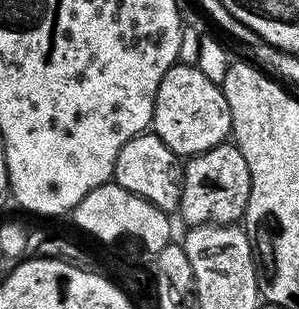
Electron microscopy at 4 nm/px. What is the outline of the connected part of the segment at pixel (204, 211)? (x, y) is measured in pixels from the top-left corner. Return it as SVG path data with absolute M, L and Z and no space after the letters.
M225 143L211 149L208 153L201 153L187 162L184 170L184 195L179 216L184 216L185 226L195 227L198 225L223 225L225 227L235 226L243 222L244 212L250 203L250 191L252 180L250 179L250 167L246 167L246 159L242 159L242 151L237 149L235 144Z

